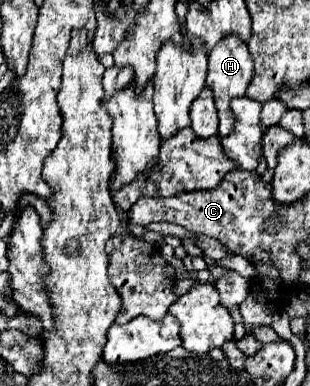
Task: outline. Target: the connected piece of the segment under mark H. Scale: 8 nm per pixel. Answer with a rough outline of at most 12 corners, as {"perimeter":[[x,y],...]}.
{"perimeter":[[237,35],[209,53],[207,87],[219,137],[233,129],[231,99],[245,95],[253,61]]}

